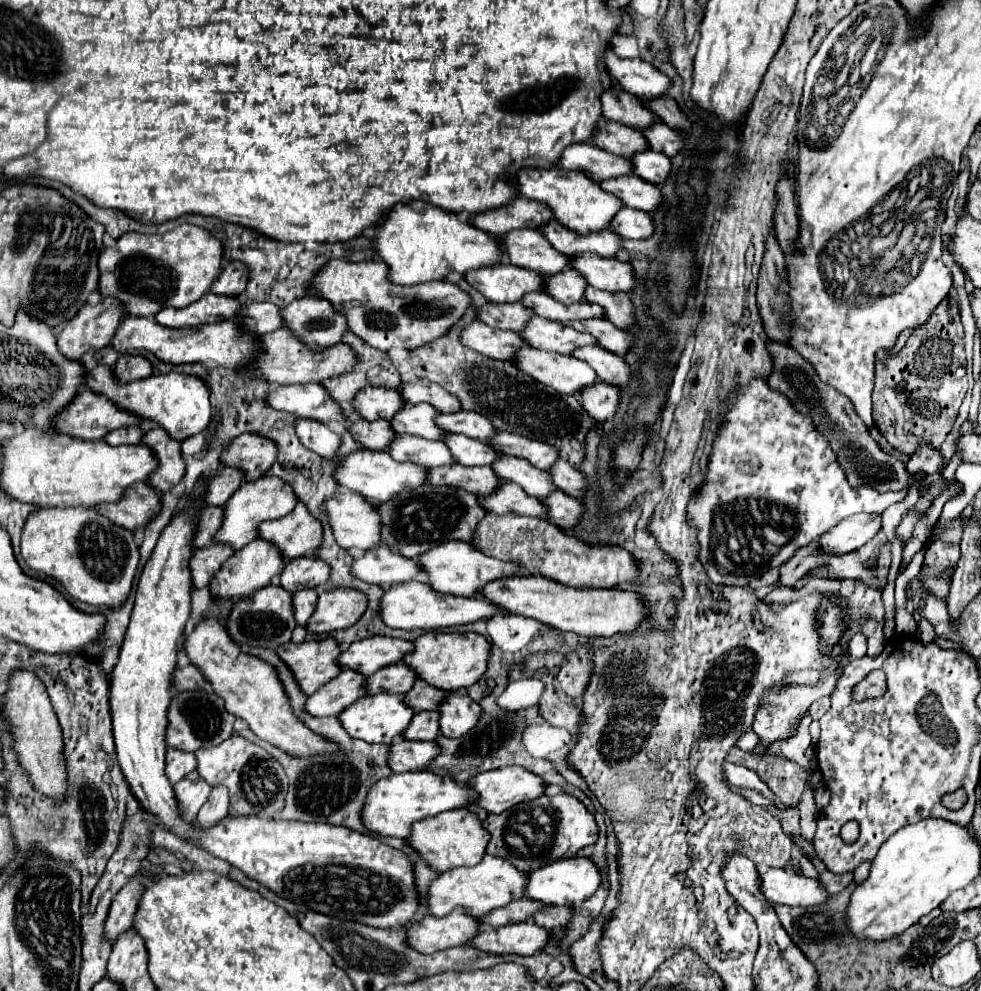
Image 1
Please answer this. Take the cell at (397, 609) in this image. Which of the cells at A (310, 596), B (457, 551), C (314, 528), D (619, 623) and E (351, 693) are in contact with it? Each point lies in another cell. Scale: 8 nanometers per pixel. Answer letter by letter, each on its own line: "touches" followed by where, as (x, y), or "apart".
A: apart
B: touches (434, 591)
C: apart
D: touches (492, 603)
E: apart

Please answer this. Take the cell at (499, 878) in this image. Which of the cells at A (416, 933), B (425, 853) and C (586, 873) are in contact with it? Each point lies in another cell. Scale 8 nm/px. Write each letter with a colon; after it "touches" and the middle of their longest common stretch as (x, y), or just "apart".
A: touches (452, 910)
B: touches (463, 866)
C: touches (524, 885)

